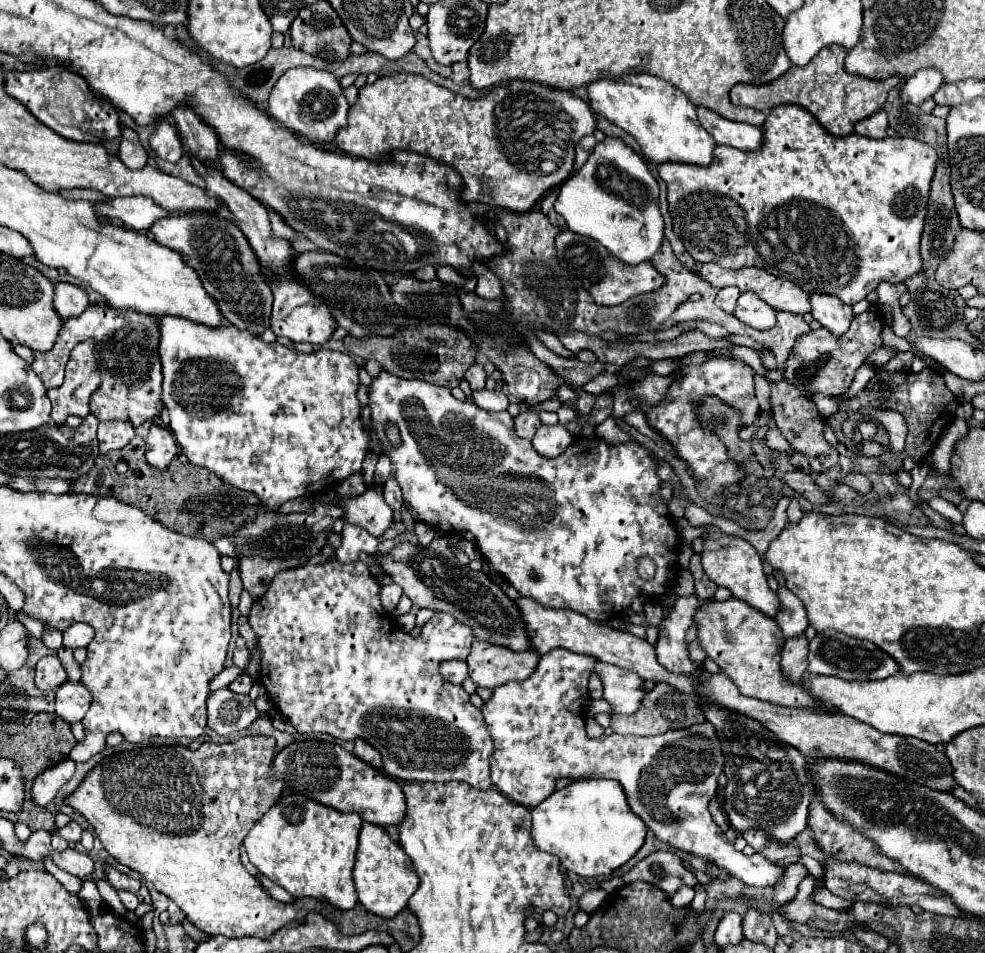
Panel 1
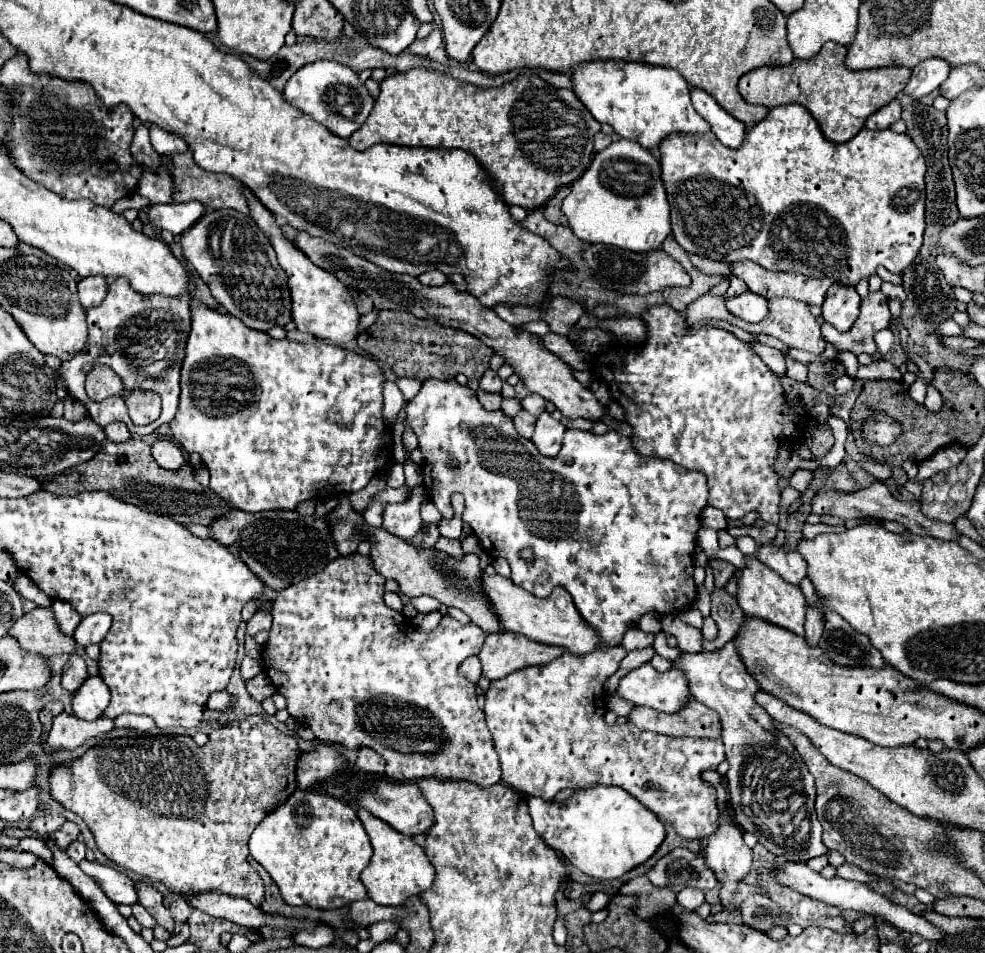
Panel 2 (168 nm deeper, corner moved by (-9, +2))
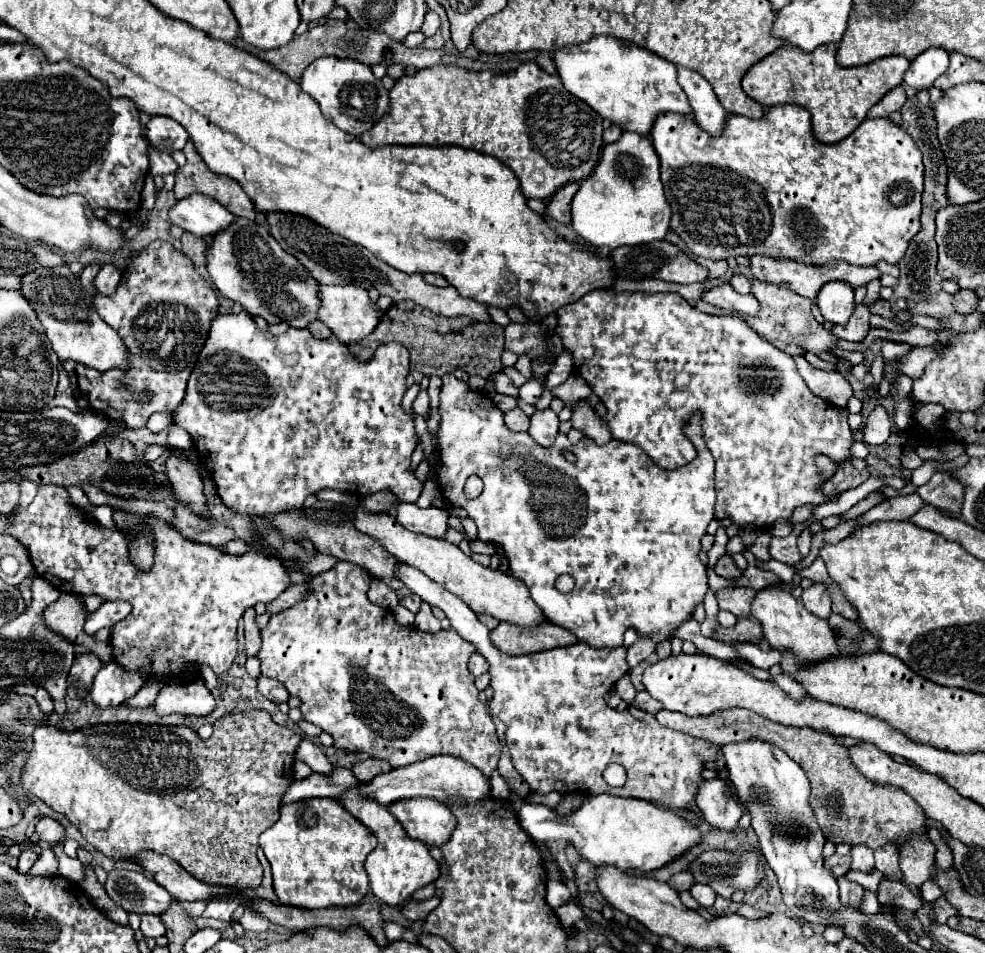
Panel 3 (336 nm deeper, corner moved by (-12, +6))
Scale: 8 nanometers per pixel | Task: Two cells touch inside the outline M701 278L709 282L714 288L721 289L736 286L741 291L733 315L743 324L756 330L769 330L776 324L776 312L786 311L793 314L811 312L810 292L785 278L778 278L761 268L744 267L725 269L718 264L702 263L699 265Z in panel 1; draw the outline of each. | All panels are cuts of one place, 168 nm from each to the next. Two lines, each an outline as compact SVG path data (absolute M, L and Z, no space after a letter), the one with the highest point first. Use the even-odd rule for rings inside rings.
M702 263L699 265L701 278L709 282L714 288L721 289L728 286L736 286L741 293L752 292L758 295L766 304L776 311L792 312L793 314L806 314L811 312L810 292L785 278L778 278L773 274L761 270L761 268L744 267L737 269L725 269L718 264Z
M752 292L741 293L733 315L756 330L769 330L776 324L776 309Z

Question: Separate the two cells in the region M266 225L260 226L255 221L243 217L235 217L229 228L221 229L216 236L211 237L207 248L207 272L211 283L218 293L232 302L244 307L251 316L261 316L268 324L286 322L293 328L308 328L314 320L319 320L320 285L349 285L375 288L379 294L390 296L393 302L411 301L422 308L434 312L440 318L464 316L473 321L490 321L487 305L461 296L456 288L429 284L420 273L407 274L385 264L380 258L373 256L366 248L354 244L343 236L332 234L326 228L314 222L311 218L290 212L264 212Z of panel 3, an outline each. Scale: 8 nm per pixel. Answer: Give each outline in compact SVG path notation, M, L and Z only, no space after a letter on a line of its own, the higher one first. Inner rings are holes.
M264 212L266 227L269 234L286 252L295 256L306 267L321 285L349 285L375 288L379 294L390 296L393 302L411 301L422 308L434 312L440 318L464 316L473 321L490 321L487 305L461 296L456 288L429 284L420 273L407 274L385 264L380 258L373 256L366 248L354 244L343 236L332 234L326 228L314 222L311 218L290 212Z
M235 217L229 228L221 229L211 237L206 253L207 272L211 283L218 293L232 302L244 307L251 316L261 316L268 324L286 322L293 328L308 328L314 320L319 320L320 283L303 264L286 252L269 234L266 226L243 217Z

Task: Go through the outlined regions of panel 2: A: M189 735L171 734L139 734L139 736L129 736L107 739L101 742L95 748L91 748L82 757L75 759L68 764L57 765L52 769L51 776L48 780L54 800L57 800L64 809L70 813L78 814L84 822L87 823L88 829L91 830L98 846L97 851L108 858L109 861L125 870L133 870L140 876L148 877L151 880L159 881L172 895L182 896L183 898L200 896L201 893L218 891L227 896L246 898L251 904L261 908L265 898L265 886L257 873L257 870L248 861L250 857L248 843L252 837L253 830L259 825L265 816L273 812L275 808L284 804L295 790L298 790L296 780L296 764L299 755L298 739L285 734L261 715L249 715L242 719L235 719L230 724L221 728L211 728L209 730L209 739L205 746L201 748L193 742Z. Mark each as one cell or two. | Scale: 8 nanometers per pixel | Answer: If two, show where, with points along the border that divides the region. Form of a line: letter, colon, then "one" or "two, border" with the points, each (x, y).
A: one

